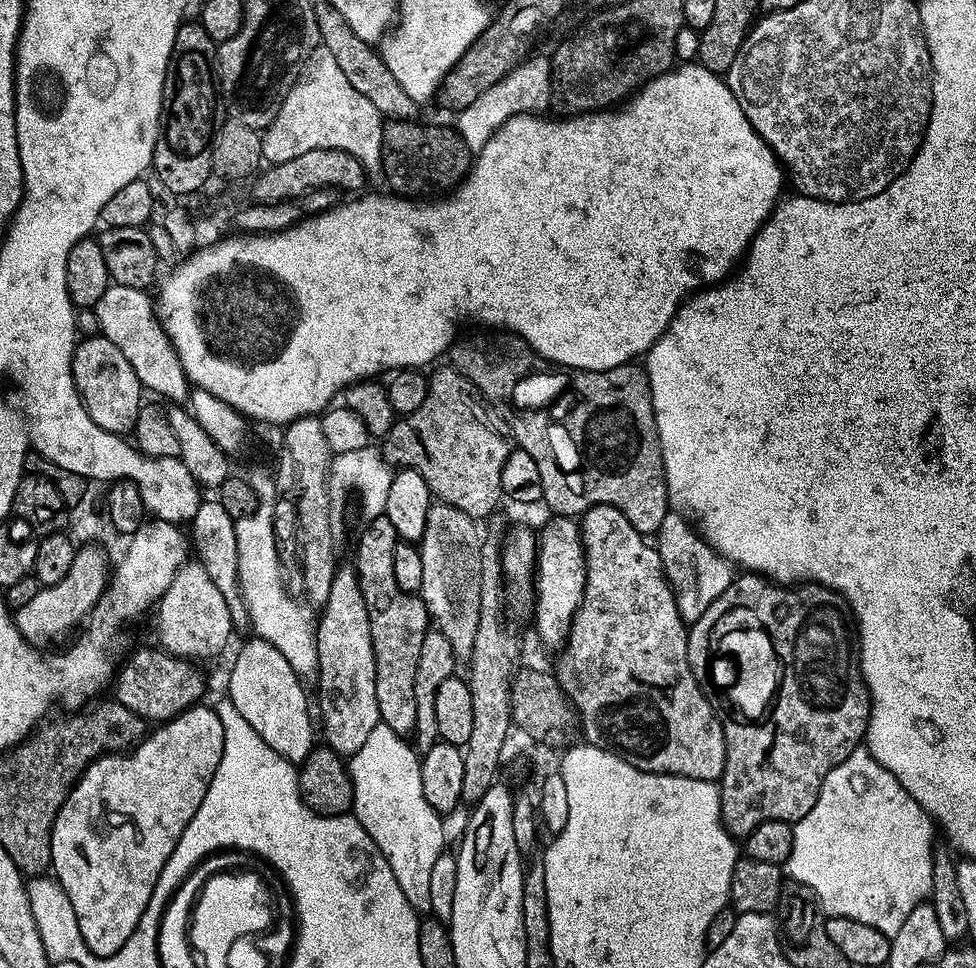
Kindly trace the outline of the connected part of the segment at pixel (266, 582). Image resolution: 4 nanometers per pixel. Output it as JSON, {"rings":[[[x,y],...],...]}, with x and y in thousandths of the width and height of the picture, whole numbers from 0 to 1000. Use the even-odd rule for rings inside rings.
{"rings":[[[250,579],[250,599],[246,602],[246,611],[254,623],[254,639],[257,648],[262,648],[261,656],[281,666],[289,680],[297,684],[308,704],[323,704],[328,696],[324,666],[326,645],[322,636],[320,640],[322,632],[319,627],[310,623],[307,625],[301,617],[295,616],[291,597],[293,598],[293,591],[288,586],[287,579]]]}

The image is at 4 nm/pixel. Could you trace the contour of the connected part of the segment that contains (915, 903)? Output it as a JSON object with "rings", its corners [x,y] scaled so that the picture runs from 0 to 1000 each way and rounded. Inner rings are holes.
{"rings":[[[879,775],[875,779],[871,779],[871,783],[867,783],[867,787],[863,787],[863,791],[859,791],[849,800],[842,812],[842,820],[838,824],[834,837],[830,837],[830,841],[826,841],[826,845],[822,845],[819,851],[815,852],[814,874],[811,875],[809,889],[809,897],[816,900],[815,912],[824,914],[849,947],[871,948],[875,952],[885,952],[887,957],[895,957],[895,961],[908,965],[911,969],[918,967],[924,957],[927,956],[928,950],[932,948],[932,944],[936,943],[938,938],[948,933],[955,925],[955,884],[957,877],[955,855],[957,860],[955,844],[945,837],[945,833],[941,833],[939,825],[922,811],[920,804],[916,804],[916,800],[912,800],[912,795],[905,793],[894,783],[892,777]]]}

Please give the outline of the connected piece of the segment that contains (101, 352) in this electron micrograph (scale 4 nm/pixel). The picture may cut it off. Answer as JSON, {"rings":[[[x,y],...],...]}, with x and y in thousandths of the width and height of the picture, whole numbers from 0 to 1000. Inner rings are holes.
{"rings":[[[98,345],[95,351],[90,351],[87,355],[86,352],[79,354],[74,385],[92,432],[96,432],[96,436],[105,440],[105,444],[131,448],[138,443],[145,420],[145,398],[141,386],[137,386],[137,378],[129,374],[129,366],[125,366],[125,362],[117,357],[117,353],[113,353],[106,345]]]}

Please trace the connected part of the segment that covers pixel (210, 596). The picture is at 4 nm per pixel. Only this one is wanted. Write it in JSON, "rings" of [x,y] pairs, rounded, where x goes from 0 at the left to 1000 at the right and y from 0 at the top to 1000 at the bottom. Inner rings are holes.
{"rings":[[[204,581],[190,582],[178,597],[177,604],[162,624],[164,630],[164,661],[167,673],[194,684],[206,684],[230,674],[238,661],[240,646],[236,626],[227,618],[227,610],[219,605],[219,597],[211,593]]]}

